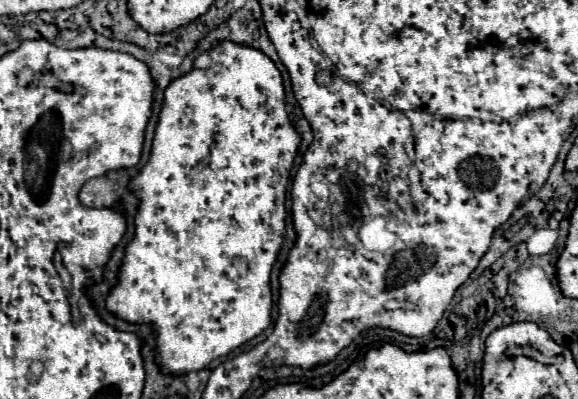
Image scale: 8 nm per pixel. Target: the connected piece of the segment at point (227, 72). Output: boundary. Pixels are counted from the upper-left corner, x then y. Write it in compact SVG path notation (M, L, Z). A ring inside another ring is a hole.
M220 42L210 52L212 64L206 70L194 68L190 74L172 80L164 92L164 106L160 112L160 122L156 126L152 156L142 172L132 180L132 190L140 198L136 214L136 236L126 246L126 258L122 262L120 282L108 296L108 310L128 322L152 322L158 332L158 360L164 372L182 374L206 368L214 358L230 354L234 348L242 346L246 340L258 336L270 324L272 294L270 294L270 270L274 266L276 254L282 246L284 218L286 218L286 192L290 184L290 171L294 156L300 144L300 136L290 124L284 106L284 86L274 62L256 48L240 46L234 42ZM202 146L208 146L208 160L204 162L204 182L202 182Z

